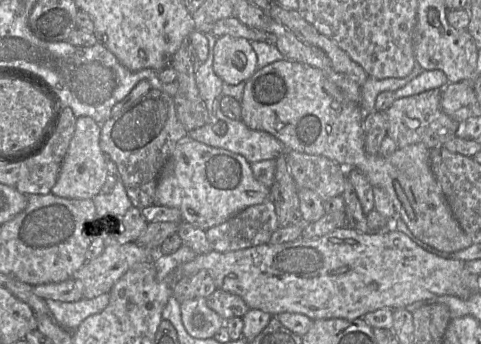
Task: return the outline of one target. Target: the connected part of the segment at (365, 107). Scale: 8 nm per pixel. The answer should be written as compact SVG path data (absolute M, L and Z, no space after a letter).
M416 62L412 72L403 78L386 78L375 79L368 77L366 82L361 86L362 89L362 101L360 107L364 114L375 112L375 101L379 93L384 91L392 91L404 87L411 80L420 75L424 69Z

